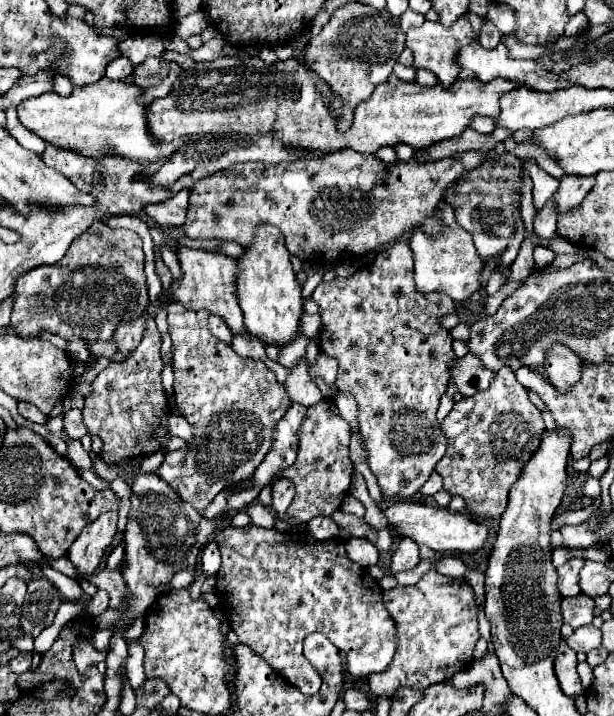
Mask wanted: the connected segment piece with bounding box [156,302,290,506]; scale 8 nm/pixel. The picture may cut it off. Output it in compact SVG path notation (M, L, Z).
M172 302L170 306L168 306L168 334L170 334L170 338L172 338L172 368L174 368L174 402L176 402L176 408L178 408L178 412L190 422L190 426L194 426L194 442L192 444L188 444L188 446L184 446L184 448L180 448L180 450L176 450L176 452L168 452L166 454L166 458L164 458L164 462L162 462L162 466L158 468L158 476L160 478L164 478L176 492L180 492L180 496L184 498L184 500L188 500L190 502L190 494L196 494L196 492L190 492L190 490L194 490L194 488L200 488L200 494L202 494L202 498L204 498L204 490L206 490L206 506L214 500L214 496L216 494L220 494L222 490L228 490L228 488L232 488L232 486L236 486L236 484L240 484L242 480L248 480L248 478L252 478L252 474L254 474L254 470L258 468L258 464L262 462L262 458L268 454L268 450L270 450L270 446L272 446L272 432L274 432L274 428L276 428L276 424L278 424L278 420L286 414L286 410L288 410L288 406L290 406L290 398L288 398L288 394L286 394L286 390L284 390L284 386L276 380L276 374L262 362L262 360L254 360L254 358L242 358L242 356L238 356L234 350L232 350L232 346L230 344L224 344L224 342L220 342L220 340L216 340L212 334L210 334L210 330L208 330L208 310L188 310L188 308L184 308L184 306L180 306L178 302Z

